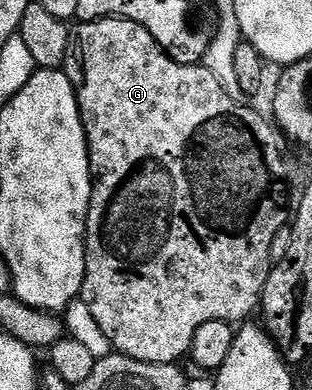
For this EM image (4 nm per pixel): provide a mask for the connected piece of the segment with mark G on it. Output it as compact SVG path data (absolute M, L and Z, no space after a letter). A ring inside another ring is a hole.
M105 18L99 22L78 22L70 31L70 51L66 57L64 69L70 78L72 88L76 92L76 100L78 101L80 116L82 117L84 132L86 133L86 146L90 150L90 176L94 179L94 187L92 188L92 196L90 197L90 211L86 217L86 271L84 272L84 284L82 285L80 301L88 304L88 309L92 311L92 316L96 319L96 324L100 324L100 332L104 332L104 336L108 336L111 347L117 353L124 355L126 358L140 360L148 364L181 363L183 361L181 358L185 359L189 355L192 348L192 336L196 336L196 328L201 328L203 324L208 324L208 320L242 324L249 319L246 317L253 310L255 313L259 309L262 293L264 292L264 284L268 280L272 269L270 260L272 256L272 240L276 240L276 232L280 232L280 228L287 226L292 218L292 198L290 202L290 190L286 187L286 162L282 159L281 148L278 147L279 135L269 121L266 123L256 111L249 110L246 106L241 106L243 103L239 99L230 96L225 91L220 80L209 71L206 65L189 66L188 64L176 64L176 60L169 58L158 47L156 40L152 40L152 36L143 26L127 18Z

